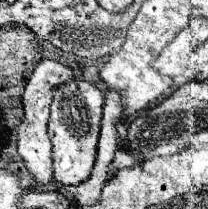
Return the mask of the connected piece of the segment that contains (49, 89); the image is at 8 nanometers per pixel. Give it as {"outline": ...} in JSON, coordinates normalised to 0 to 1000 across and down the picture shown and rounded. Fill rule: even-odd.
{"outline":[[[202,278],[173,306],[173,335],[154,373],[125,402],[125,431],[106,450],[106,498],[115,498],[115,574],[87,603],[87,737],[125,775],[135,823],[173,852],[183,880],[221,880],[250,861],[250,746],[240,746],[240,660],[231,660],[231,545],[240,545],[240,498],[260,431],[346,373],[346,325],[250,287],[250,278]]]}

